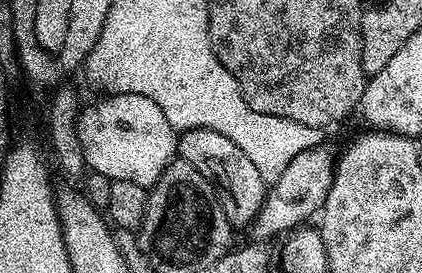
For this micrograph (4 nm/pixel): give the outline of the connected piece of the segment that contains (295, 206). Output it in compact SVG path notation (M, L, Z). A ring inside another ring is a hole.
M326 146L310 148L298 154L286 167L284 174L280 174L280 178L269 185L264 206L252 225L253 239L266 242L262 240L270 240L281 232L290 234L309 221L306 220L309 216L317 217L322 203L328 198L328 190L332 190L335 167L335 153L330 153Z

